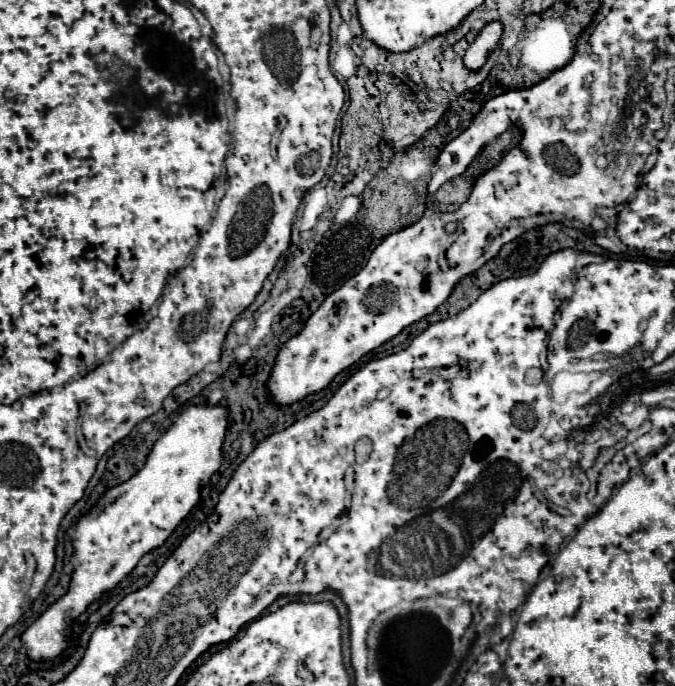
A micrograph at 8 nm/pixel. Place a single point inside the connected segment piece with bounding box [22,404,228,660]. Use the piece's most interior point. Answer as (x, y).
(129, 520)

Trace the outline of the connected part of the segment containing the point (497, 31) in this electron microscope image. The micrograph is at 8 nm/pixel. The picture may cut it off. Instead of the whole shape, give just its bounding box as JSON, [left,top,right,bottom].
[464,22,502,72]

